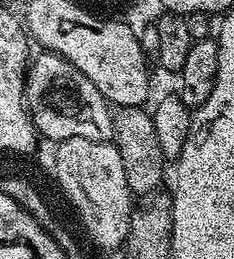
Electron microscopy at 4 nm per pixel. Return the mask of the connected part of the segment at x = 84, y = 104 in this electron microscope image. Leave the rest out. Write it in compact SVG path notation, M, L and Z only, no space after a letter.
M43 51L30 60L25 76L25 102L31 114L31 123L40 136L48 135L54 141L85 137L85 141L108 142L114 136L112 104L65 57L54 51Z

